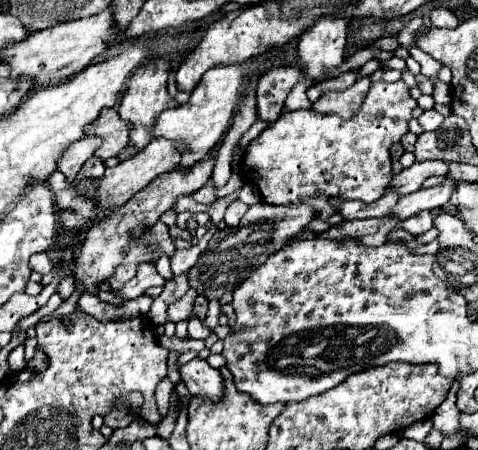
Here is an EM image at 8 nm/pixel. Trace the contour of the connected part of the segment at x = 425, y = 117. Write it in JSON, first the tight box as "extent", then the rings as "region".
{"extent":[418,110,444,130],"region":[[[424,110],[424,114],[418,118],[418,122],[424,130],[436,130],[442,124],[442,120],[444,120],[444,116],[440,116],[436,110]]]}

